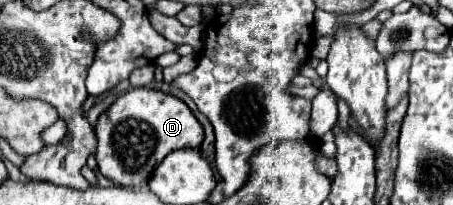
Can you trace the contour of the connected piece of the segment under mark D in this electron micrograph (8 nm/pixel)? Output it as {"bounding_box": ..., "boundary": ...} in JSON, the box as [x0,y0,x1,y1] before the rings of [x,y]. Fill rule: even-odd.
{"bounding_box":[94,88,204,188],"boundary":[[[134,88],[122,94],[98,118],[94,132],[98,138],[96,162],[100,174],[116,186],[132,188],[144,188],[158,162],[172,150],[198,148],[204,140],[202,124],[182,100],[150,88]]]}

